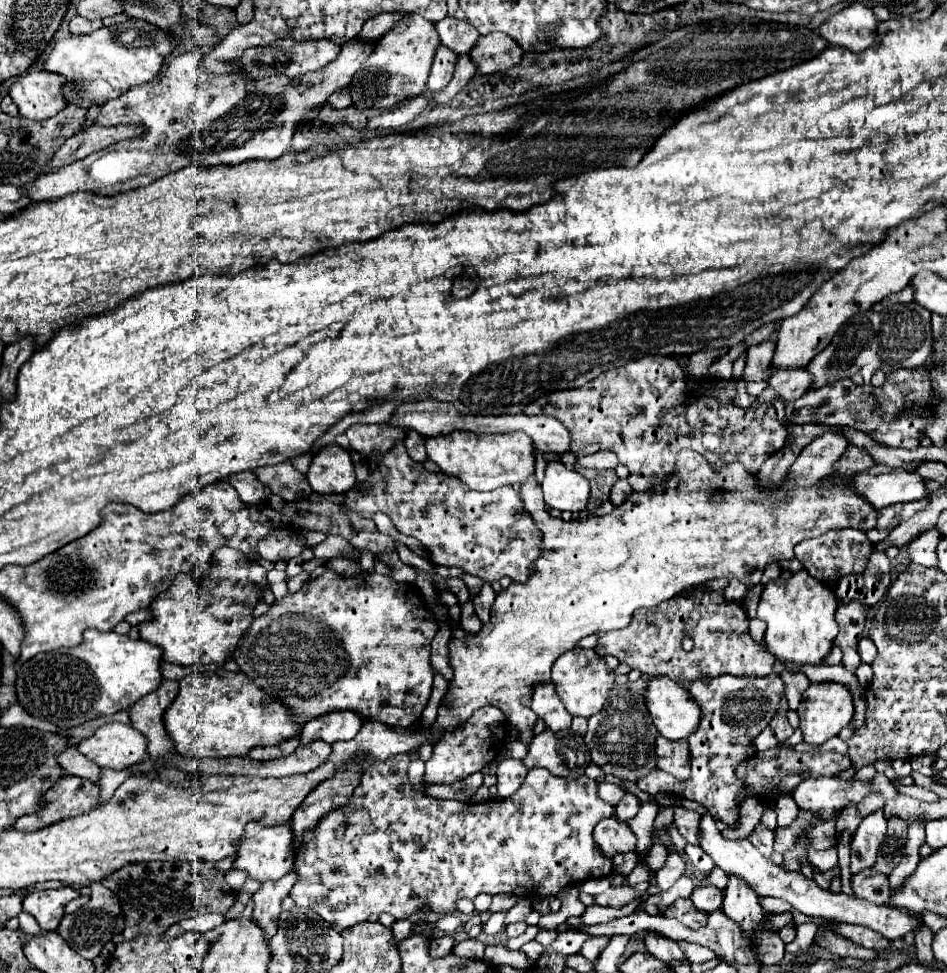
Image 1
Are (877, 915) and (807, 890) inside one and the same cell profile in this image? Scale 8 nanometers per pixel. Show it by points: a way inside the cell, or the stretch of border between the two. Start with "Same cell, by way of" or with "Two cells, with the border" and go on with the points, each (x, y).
Same cell, by way of (842, 909)

